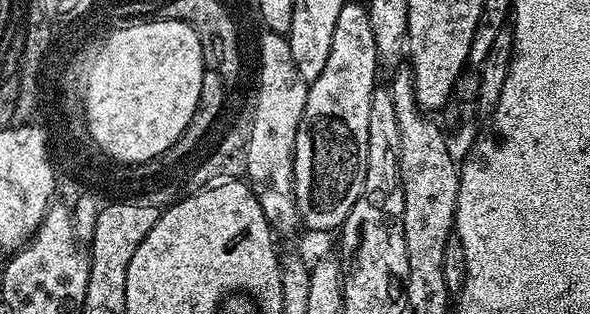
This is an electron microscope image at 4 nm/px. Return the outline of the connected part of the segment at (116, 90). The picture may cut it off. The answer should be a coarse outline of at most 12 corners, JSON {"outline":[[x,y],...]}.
{"outline":[[184,20],[96,51],[87,130],[134,166],[197,110],[201,42]]}

